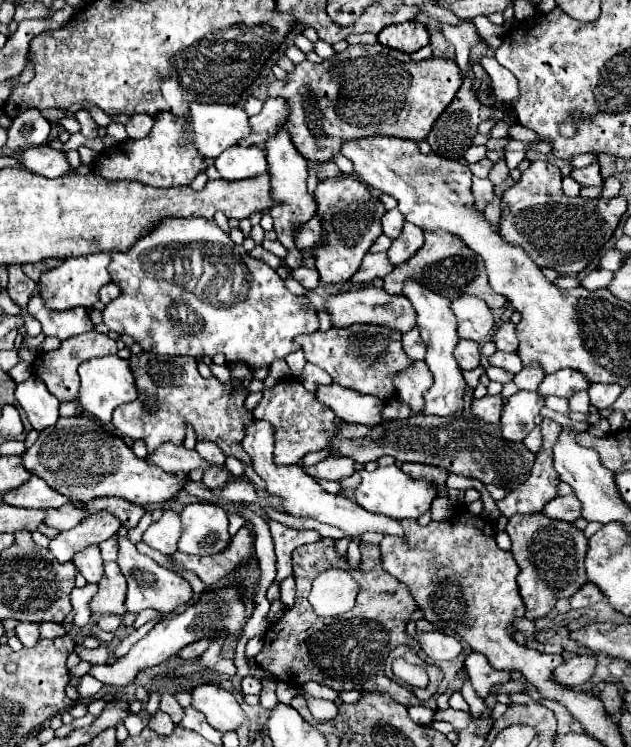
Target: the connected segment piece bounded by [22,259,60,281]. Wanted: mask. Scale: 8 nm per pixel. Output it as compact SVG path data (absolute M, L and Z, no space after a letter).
M46 259L46 261L40 261L40 263L22 265L22 271L24 271L32 281L38 281L38 279L40 279L40 275L42 275L44 271L52 269L56 263L60 263L60 261L56 261L56 259Z

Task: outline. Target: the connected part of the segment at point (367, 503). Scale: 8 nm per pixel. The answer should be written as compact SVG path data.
M378 467L374 471L360 471L362 483L356 489L356 503L364 507L370 513L386 515L392 519L418 519L424 513L430 511L432 501L438 497L438 489L428 479L412 479L406 473L402 473L400 467Z

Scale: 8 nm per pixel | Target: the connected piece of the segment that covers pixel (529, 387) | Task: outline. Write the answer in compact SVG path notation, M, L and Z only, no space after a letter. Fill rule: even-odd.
M524 369L518 375L514 375L514 383L518 385L518 389L526 389L526 391L536 391L540 381L542 381L542 373L540 369Z

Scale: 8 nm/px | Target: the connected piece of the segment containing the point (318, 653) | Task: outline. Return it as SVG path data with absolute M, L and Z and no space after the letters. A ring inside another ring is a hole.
M320 539L318 543L294 549L292 563L296 577L296 605L292 609L286 609L282 619L266 629L264 647L254 659L264 671L274 675L278 681L288 683L290 687L300 687L306 681L316 681L334 691L380 691L388 693L402 705L418 705L420 701L412 693L406 693L384 673L388 653L398 645L412 643L406 637L406 623L416 611L416 601L412 599L404 583L384 571L382 553L378 545L364 543L360 553L360 565L350 567L346 557L338 555L334 539ZM330 567L350 571L352 577L360 583L356 607L350 613L342 613L334 619L316 617L308 603L312 581Z

